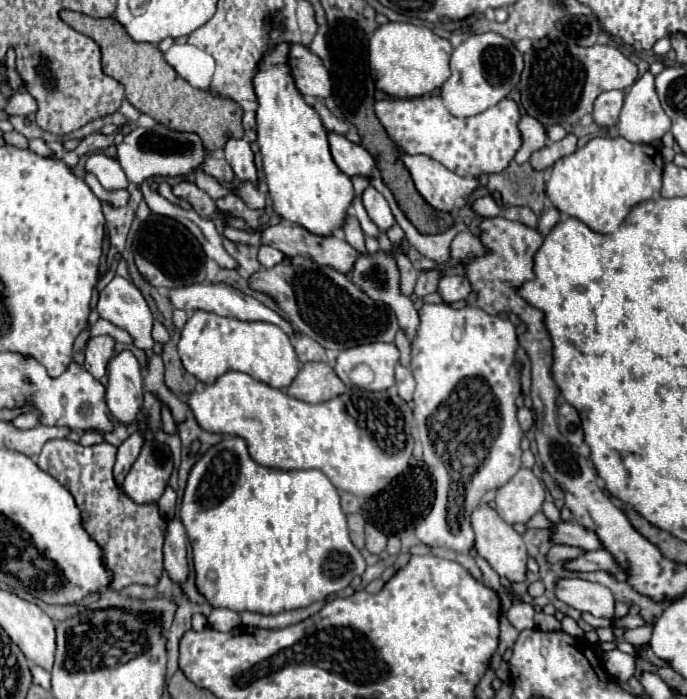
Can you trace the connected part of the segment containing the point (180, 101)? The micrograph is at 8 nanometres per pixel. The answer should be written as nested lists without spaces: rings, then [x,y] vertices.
[[[63,10],[61,20],[67,22],[73,30],[93,38],[103,52],[103,70],[105,74],[117,78],[125,86],[127,100],[143,114],[149,114],[157,122],[165,124],[177,132],[195,132],[199,134],[205,150],[219,150],[229,138],[243,138],[243,110],[239,104],[227,98],[213,96],[207,90],[197,90],[189,86],[163,58],[161,50],[155,44],[135,42],[129,38],[125,28],[115,18],[91,18],[81,12]]]

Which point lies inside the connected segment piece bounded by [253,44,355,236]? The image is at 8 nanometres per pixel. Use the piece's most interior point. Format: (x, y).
(306, 187)

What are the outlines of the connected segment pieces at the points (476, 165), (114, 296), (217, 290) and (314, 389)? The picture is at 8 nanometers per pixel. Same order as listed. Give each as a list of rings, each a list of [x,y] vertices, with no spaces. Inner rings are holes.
[[[441,96],[421,98],[389,98],[375,103],[375,114],[393,138],[397,148],[409,154],[429,154],[457,176],[481,176],[501,172],[513,160],[521,146],[517,122],[521,118],[519,106],[505,98],[499,104],[471,118],[455,118],[447,112]]]
[[[113,276],[113,280],[99,292],[97,310],[101,318],[127,330],[133,336],[135,346],[143,348],[147,356],[153,354],[153,314],[143,294],[127,278]]]
[[[225,282],[191,284],[191,286],[175,288],[175,290],[169,290],[169,300],[175,308],[181,308],[181,310],[207,310],[207,312],[215,312],[219,316],[231,316],[231,318],[237,318],[237,320],[263,320],[263,322],[271,322],[271,324],[279,326],[287,334],[293,334],[293,326],[287,320],[283,320],[275,310],[267,308],[257,298],[247,296],[241,290],[235,290],[233,286],[229,286]]]
[[[325,362],[303,364],[299,374],[287,388],[289,396],[309,404],[327,402],[343,392],[345,392],[345,384],[341,382],[341,378],[337,378],[337,374],[333,374],[333,368]]]

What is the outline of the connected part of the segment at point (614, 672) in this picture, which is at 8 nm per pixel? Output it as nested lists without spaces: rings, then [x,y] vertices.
[[[621,650],[603,652],[601,660],[603,660],[603,666],[605,666],[607,674],[615,682],[627,682],[635,674],[635,658],[629,656],[629,654],[623,654]]]

